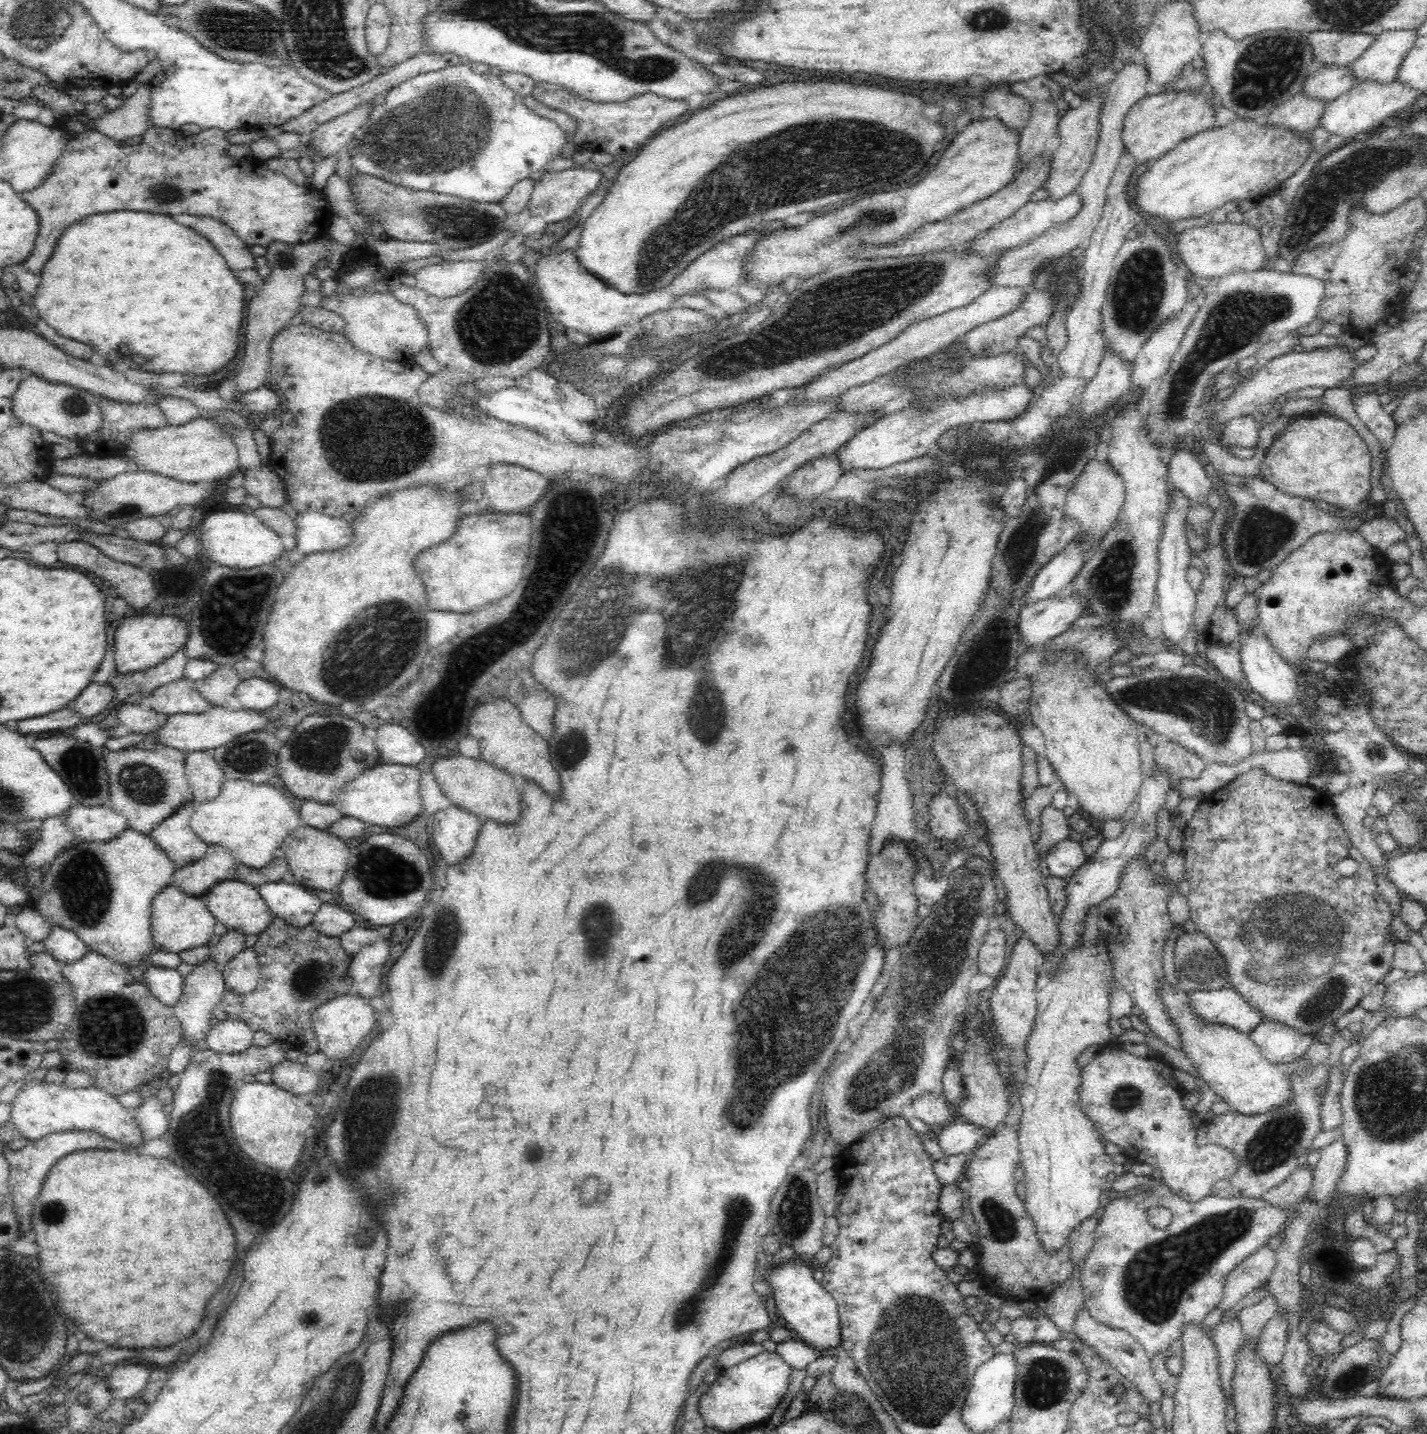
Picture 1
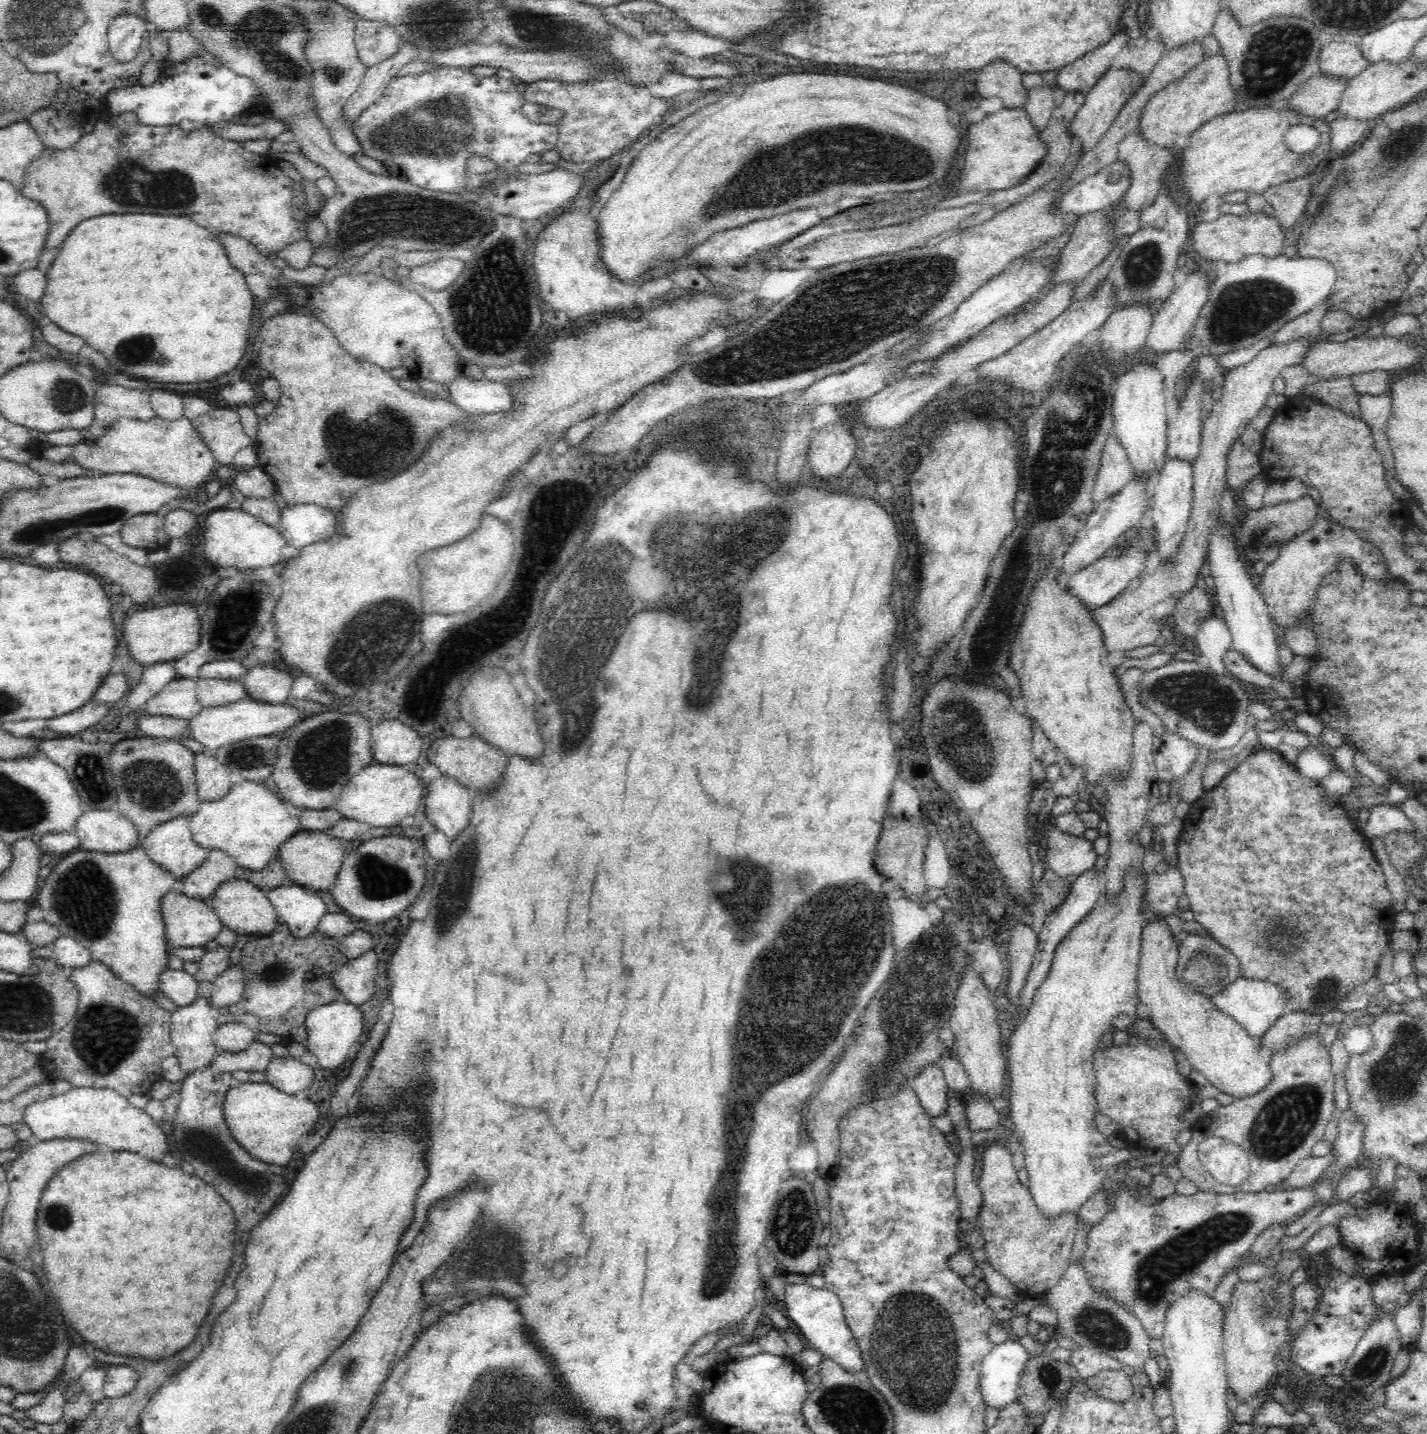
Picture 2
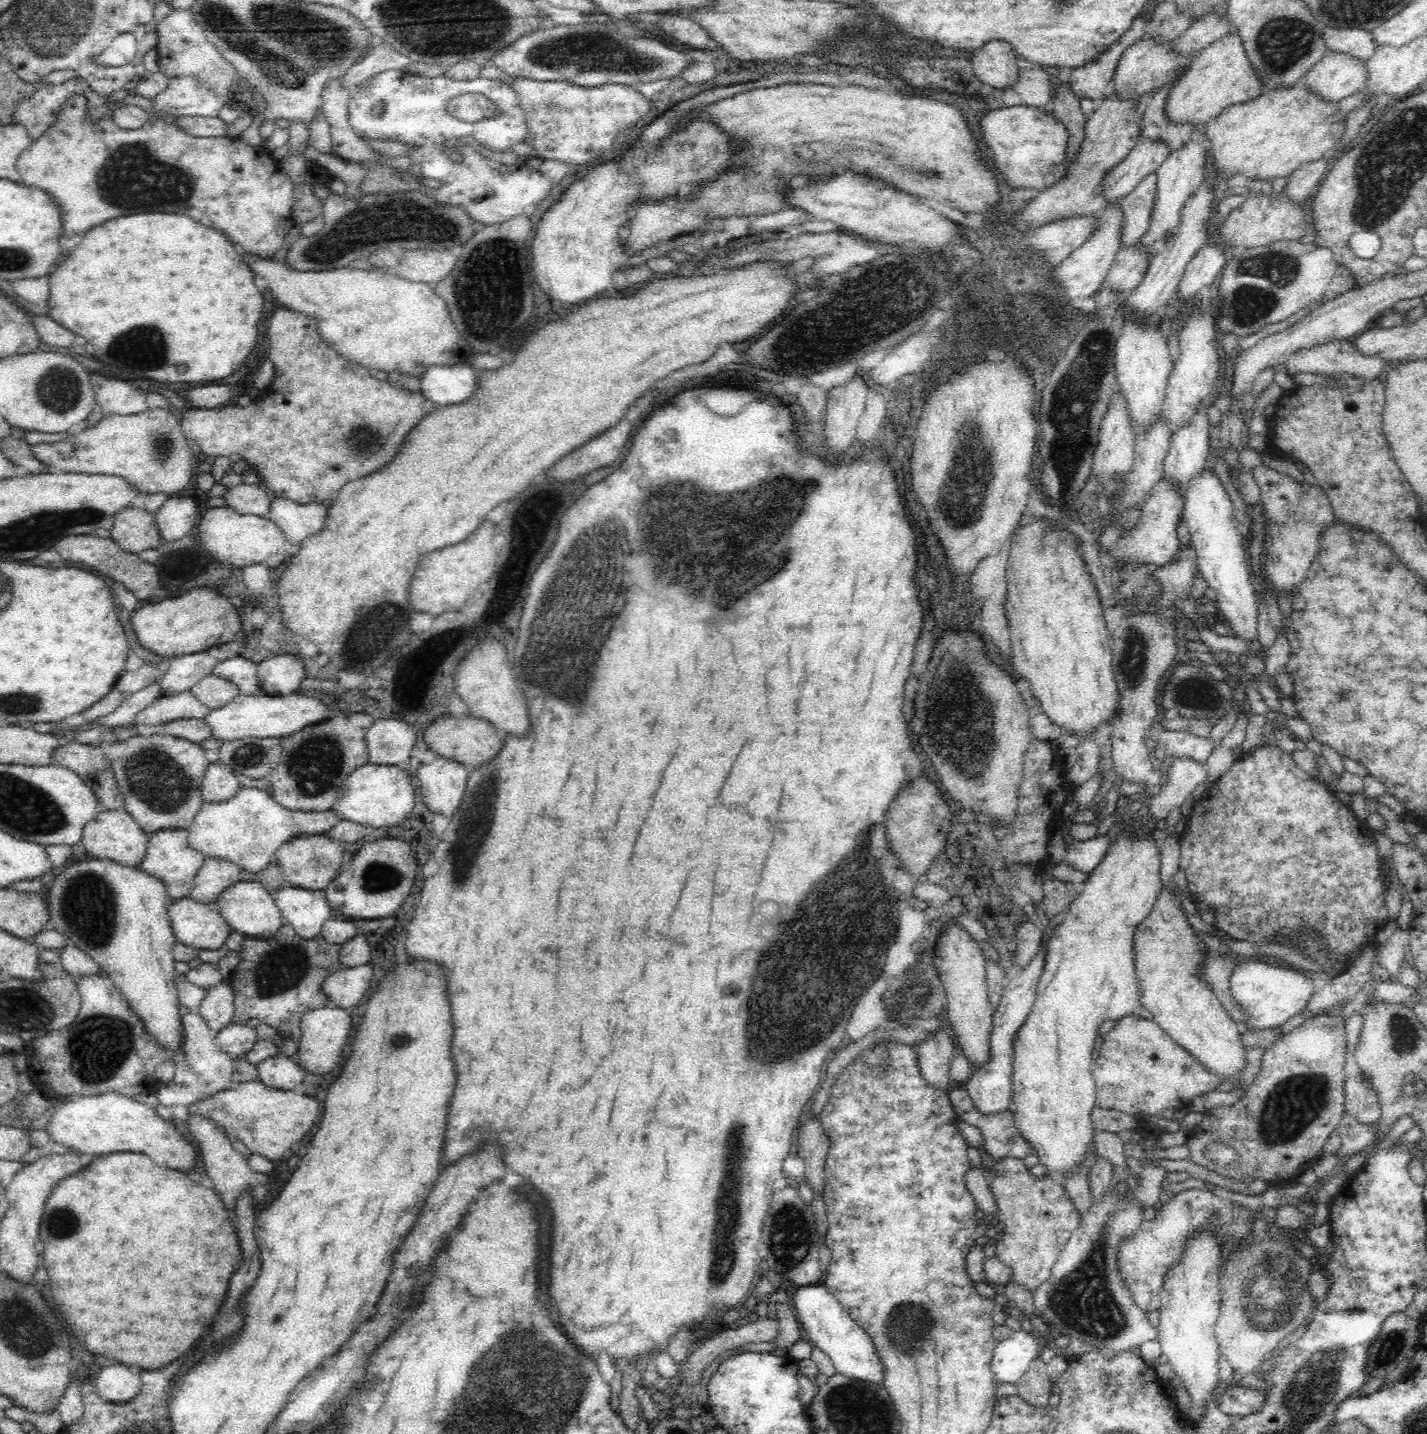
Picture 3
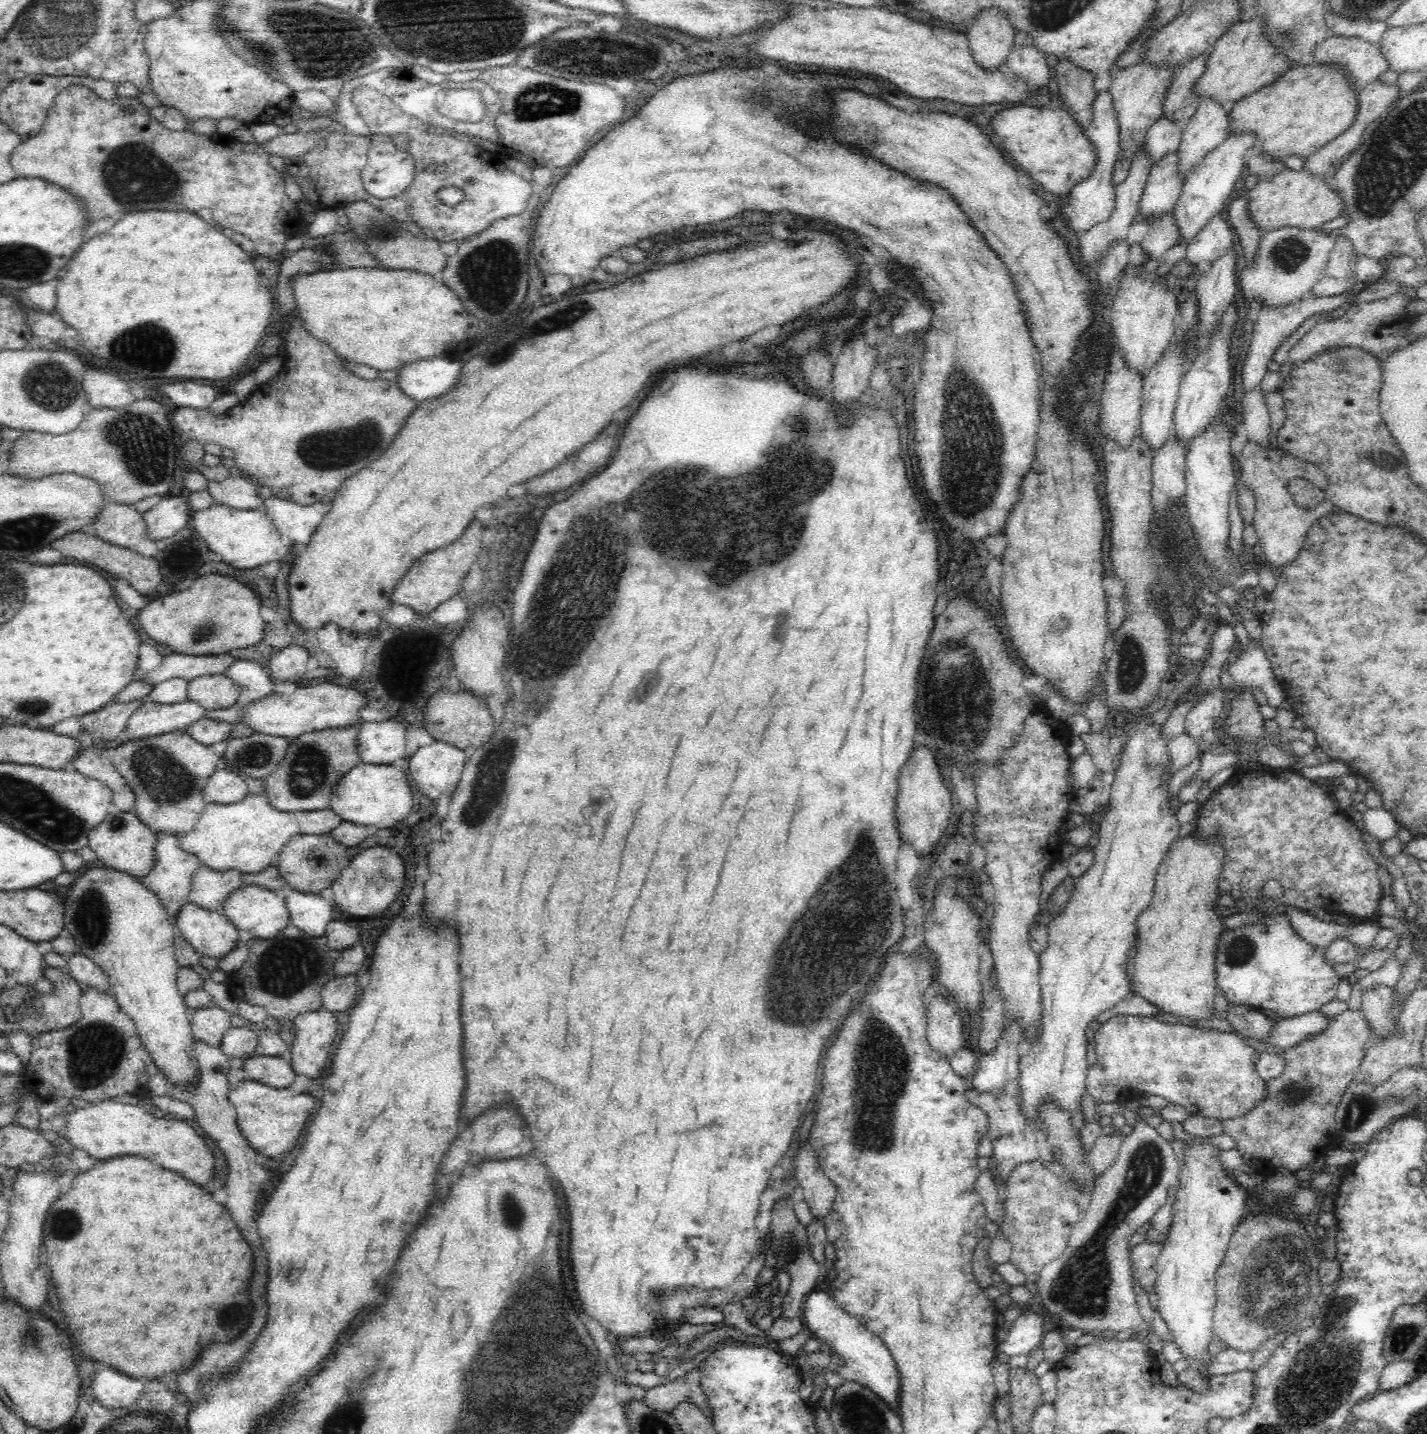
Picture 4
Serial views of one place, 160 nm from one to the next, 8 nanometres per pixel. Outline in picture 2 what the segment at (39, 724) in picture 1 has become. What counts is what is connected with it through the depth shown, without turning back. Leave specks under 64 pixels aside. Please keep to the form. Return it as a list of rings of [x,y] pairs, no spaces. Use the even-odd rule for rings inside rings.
[[[88,702],[88,704],[84,704],[78,710],[72,710],[70,713],[56,716],[56,718],[42,719],[42,727],[47,732],[77,735],[78,732],[96,724],[112,707],[113,704],[109,706],[109,704]]]

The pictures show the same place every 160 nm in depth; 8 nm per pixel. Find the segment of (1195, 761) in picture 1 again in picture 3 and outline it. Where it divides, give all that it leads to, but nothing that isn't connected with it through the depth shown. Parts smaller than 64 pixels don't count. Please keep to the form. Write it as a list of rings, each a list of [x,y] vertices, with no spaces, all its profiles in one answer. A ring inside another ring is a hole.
[[[1153,728],[1150,739],[1156,741],[1154,750],[1157,757],[1190,758],[1198,762],[1207,762],[1212,750],[1211,741],[1188,732]]]

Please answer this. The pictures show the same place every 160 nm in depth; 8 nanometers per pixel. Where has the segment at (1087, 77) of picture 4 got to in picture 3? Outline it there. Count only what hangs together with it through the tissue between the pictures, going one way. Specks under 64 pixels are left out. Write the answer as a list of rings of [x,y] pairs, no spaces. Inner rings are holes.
[[[1061,83],[1053,95],[1054,108],[1050,113],[1053,118],[1064,124],[1068,133],[1068,145],[1063,162],[1072,161],[1081,150],[1082,138],[1084,138],[1086,118],[1083,116],[1079,104],[1079,97],[1072,93],[1068,83]]]

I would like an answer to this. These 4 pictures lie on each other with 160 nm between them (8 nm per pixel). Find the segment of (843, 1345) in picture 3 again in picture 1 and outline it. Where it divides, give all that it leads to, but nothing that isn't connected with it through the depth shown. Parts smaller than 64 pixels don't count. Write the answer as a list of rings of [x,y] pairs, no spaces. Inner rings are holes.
[[[788,1258],[786,1262],[770,1262],[770,1267],[764,1273],[770,1293],[776,1304],[776,1312],[780,1314],[782,1325],[794,1330],[802,1341],[823,1352],[830,1346],[841,1344],[840,1315],[834,1297],[824,1290],[820,1282],[814,1279],[812,1268],[806,1261]]]

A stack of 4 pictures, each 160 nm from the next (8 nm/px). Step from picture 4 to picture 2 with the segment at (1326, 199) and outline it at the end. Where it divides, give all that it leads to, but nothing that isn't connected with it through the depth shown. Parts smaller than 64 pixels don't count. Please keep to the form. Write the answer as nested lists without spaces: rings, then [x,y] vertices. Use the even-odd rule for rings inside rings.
[[[1250,213],[1244,216],[1221,214],[1214,222],[1198,223],[1190,231],[1189,241],[1201,260],[1208,263],[1224,262],[1234,264],[1244,257],[1260,254],[1262,257],[1274,258],[1284,252],[1285,232],[1281,230],[1278,220],[1264,213]]]

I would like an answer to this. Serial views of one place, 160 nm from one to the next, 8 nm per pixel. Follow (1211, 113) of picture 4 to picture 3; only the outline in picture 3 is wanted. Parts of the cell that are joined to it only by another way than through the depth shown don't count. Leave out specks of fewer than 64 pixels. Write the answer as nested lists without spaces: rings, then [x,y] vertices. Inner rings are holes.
[[[1203,129],[1195,133],[1197,142],[1194,142],[1195,136],[1191,138],[1190,144],[1186,144],[1182,150],[1172,152],[1164,160],[1164,163],[1155,170],[1157,174],[1156,180],[1156,200],[1150,212],[1150,225],[1148,231],[1140,238],[1138,238],[1138,245],[1140,249],[1148,255],[1148,262],[1152,257],[1155,257],[1160,248],[1164,246],[1167,238],[1174,236],[1174,232],[1180,226],[1181,212],[1186,204],[1186,201],[1193,197],[1197,188],[1206,176],[1206,158],[1208,158],[1208,140],[1202,134]]]

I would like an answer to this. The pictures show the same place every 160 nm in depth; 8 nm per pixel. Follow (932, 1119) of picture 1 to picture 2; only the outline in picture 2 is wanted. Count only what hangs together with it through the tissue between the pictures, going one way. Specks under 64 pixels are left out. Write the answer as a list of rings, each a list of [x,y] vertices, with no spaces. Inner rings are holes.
[[[926,1066],[926,1070],[911,1082],[911,1088],[928,1117],[938,1118],[945,1114],[948,1086],[939,1066]]]

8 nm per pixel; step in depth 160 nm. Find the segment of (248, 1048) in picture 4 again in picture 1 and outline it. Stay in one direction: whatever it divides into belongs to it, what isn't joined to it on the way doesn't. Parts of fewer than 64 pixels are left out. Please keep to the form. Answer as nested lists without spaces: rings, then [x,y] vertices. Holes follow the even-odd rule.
[[[238,1019],[219,1021],[206,1034],[208,1049],[220,1054],[240,1054],[253,1046],[252,1029]]]

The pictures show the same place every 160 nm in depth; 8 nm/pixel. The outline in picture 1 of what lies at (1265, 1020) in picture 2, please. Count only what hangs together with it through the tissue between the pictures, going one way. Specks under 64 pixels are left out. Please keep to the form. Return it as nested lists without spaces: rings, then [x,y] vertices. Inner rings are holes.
[[[1232,986],[1216,990],[1187,991],[1186,995],[1192,1013],[1198,1015],[1204,1023],[1226,1025],[1249,1033],[1264,1021],[1260,1012],[1252,1009]]]

